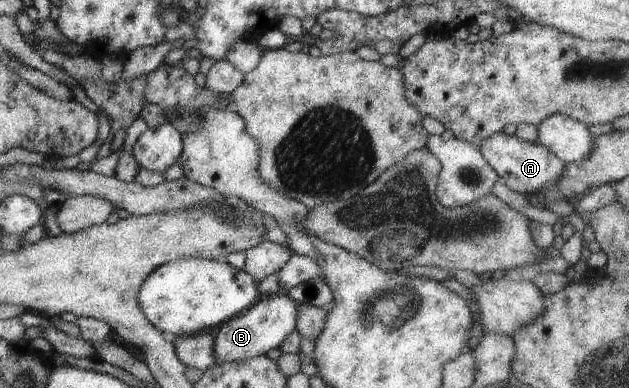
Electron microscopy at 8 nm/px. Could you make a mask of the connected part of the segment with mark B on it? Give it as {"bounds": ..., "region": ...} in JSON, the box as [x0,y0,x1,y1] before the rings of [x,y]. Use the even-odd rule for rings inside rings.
{"bounds":[213,294,297,366],"region":[[[273,294],[264,300],[259,300],[245,308],[241,313],[225,321],[213,340],[213,366],[223,362],[237,362],[237,360],[249,360],[271,348],[277,348],[281,340],[295,330],[297,322],[297,304],[289,296],[277,296]]]}

